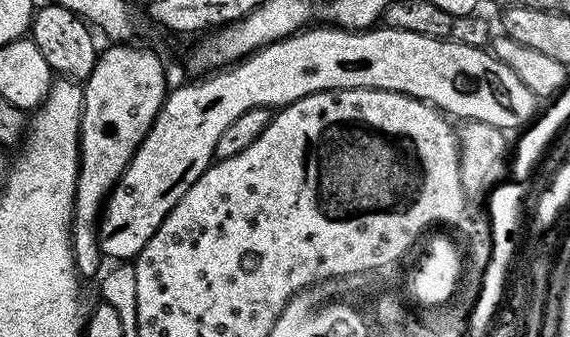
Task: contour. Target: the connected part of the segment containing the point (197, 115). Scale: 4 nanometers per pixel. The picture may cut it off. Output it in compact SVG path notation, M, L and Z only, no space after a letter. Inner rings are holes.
M334 26L315 27L308 27L296 32L294 36L266 44L258 52L252 52L250 56L200 79L203 81L177 89L174 87L167 94L145 142L141 142L135 157L129 162L125 174L121 174L103 209L103 219L99 221L99 248L104 257L111 259L112 256L115 262L134 261L139 251L149 242L149 238L157 234L161 222L165 222L173 206L181 202L189 186L193 186L193 182L197 182L197 178L201 178L201 174L211 167L215 160L217 138L221 138L223 131L237 122L237 118L241 118L245 110L275 110L312 96L314 92L376 88L423 100L442 110L448 117L460 116L458 119L463 122L480 120L504 130L526 129L536 119L537 98L529 90L529 86L525 86L525 82L521 82L521 78L517 78L517 74L513 74L513 70L509 70L509 66L486 47L463 45L457 41L427 37L412 30L386 26L368 28L366 32L352 32L349 28Z

